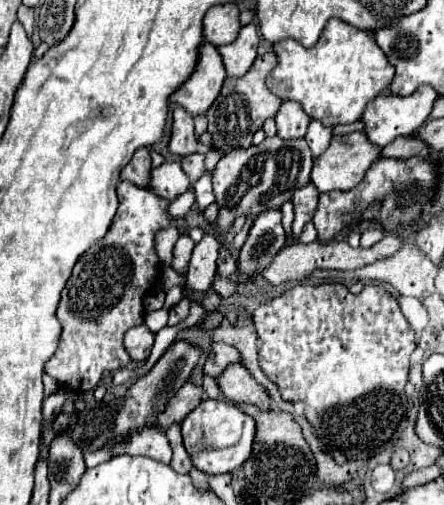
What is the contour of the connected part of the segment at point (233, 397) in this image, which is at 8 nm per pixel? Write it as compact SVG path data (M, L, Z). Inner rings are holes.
M229 365L217 379L225 399L233 403L249 403L259 409L271 409L271 397L263 385L259 385L243 365Z

